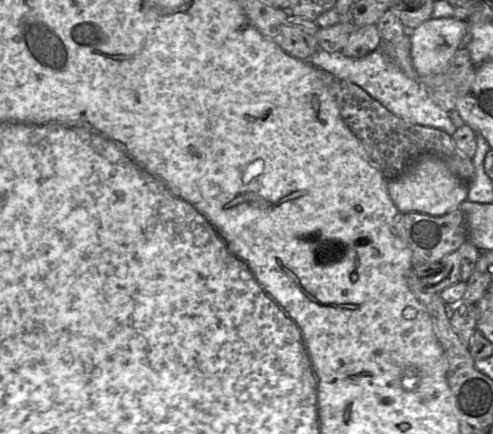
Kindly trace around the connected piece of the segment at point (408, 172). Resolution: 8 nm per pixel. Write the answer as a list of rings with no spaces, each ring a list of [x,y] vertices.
[[[425,153],[415,158],[398,177],[387,180],[388,194],[402,213],[417,212],[431,216],[443,216],[467,200],[469,186],[457,177],[440,157]]]

